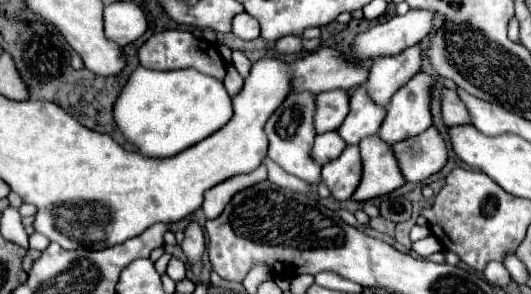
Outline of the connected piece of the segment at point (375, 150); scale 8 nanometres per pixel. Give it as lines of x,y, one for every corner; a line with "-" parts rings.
379,134
367,136
361,140
361,156
363,156
363,178
353,194
353,200
369,200
381,194
389,194
405,184
397,158
393,154
393,146
379,138

